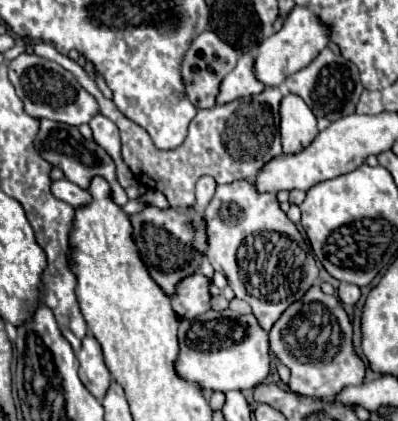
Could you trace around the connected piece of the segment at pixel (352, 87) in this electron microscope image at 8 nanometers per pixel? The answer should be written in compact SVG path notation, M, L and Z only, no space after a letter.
M325 48L305 70L299 70L293 76L289 76L285 86L289 88L291 94L297 94L299 98L303 98L317 118L323 116L331 122L353 114L359 102L359 96L363 92L357 66L345 60L343 56L335 56L329 48Z

